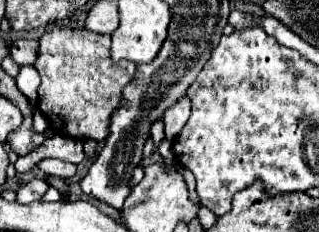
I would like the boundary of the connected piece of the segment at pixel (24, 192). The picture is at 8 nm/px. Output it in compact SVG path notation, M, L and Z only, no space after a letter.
M34 177L32 181L28 181L26 185L18 187L16 193L18 193L18 203L32 203L32 201L38 201L44 197L44 193L48 191L48 183L44 183L46 179L40 179L40 177Z

